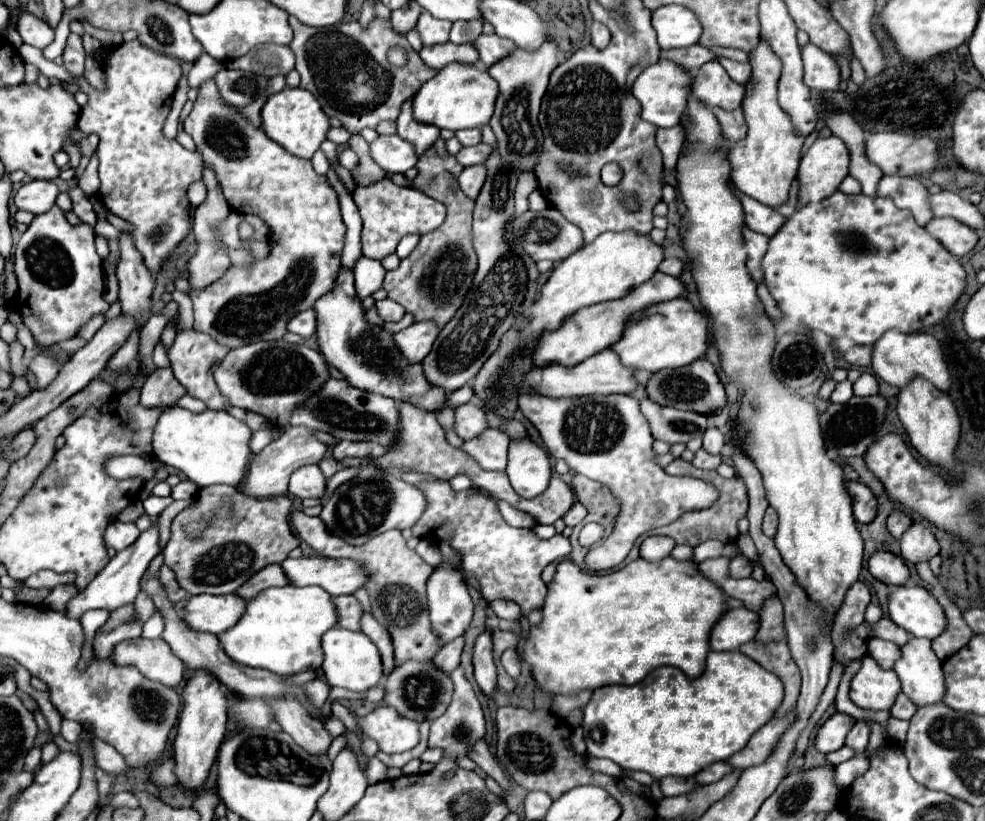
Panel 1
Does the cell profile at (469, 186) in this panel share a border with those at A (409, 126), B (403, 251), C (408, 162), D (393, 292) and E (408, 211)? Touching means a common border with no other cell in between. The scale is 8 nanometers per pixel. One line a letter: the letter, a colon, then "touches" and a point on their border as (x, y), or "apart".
A: apart
B: apart
C: apart
D: touches (461, 189)
E: apart

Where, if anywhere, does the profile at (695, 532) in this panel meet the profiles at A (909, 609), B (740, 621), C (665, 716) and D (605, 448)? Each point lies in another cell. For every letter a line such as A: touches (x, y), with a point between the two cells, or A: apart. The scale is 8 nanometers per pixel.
A: apart
B: apart
C: apart
D: touches (694, 510)

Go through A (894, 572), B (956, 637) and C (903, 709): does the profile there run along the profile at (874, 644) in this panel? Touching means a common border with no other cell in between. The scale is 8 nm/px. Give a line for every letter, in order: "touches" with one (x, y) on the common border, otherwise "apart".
A: apart
B: apart
C: apart

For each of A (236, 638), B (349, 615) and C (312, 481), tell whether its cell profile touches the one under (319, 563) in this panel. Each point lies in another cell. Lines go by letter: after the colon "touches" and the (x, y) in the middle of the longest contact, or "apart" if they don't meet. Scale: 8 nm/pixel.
A: touches (313, 585)
B: touches (342, 595)
C: apart

